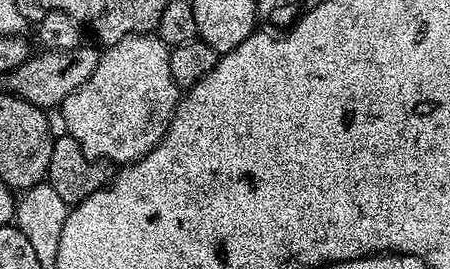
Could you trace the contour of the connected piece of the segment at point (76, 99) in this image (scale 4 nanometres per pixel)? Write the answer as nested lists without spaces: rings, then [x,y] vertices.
[[[153,33],[128,35],[123,41],[108,44],[100,52],[95,73],[91,73],[85,84],[71,93],[71,97],[61,102],[59,114],[65,122],[64,130],[79,141],[79,149],[83,149],[88,159],[108,161],[113,165],[134,163],[161,144],[179,102],[179,88],[171,77],[169,52],[165,42]]]

